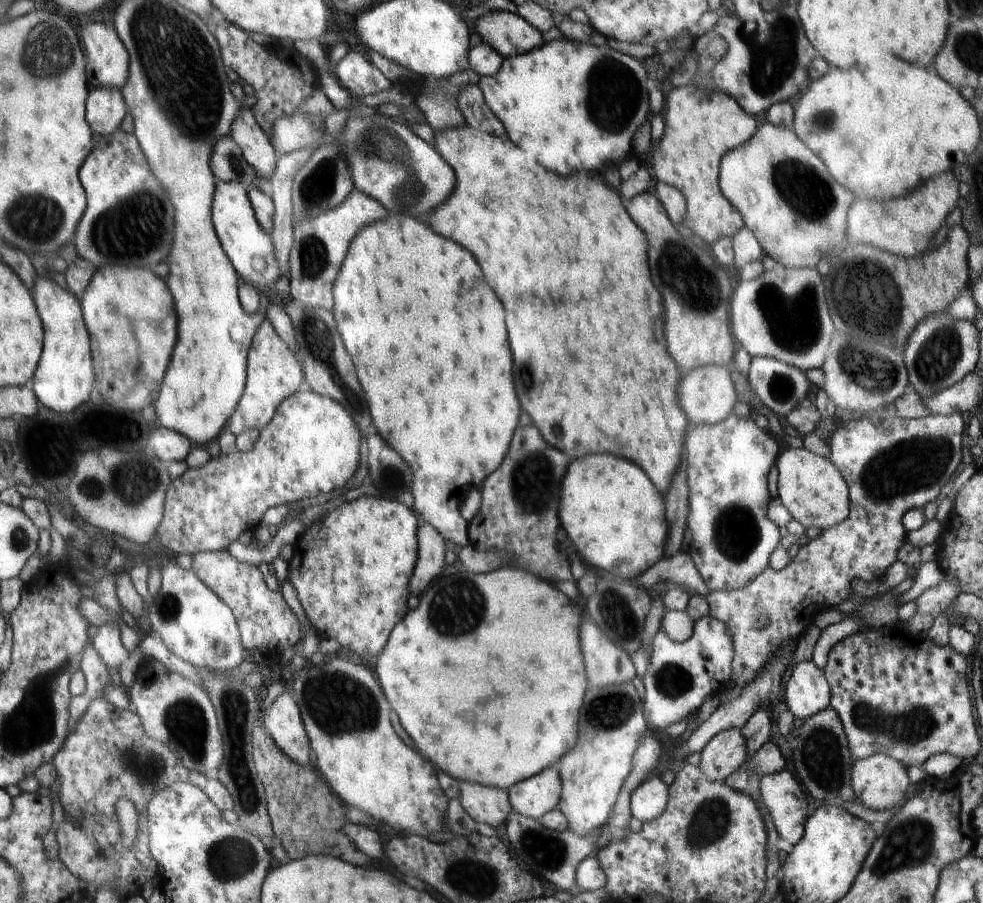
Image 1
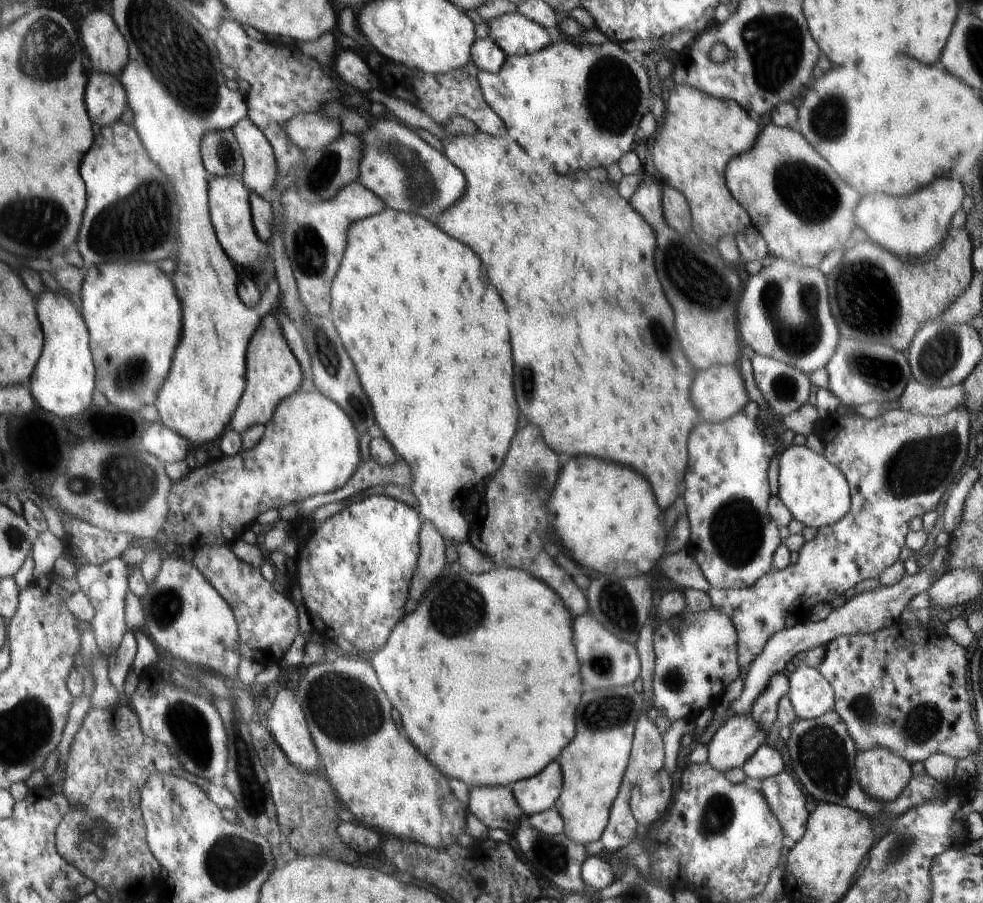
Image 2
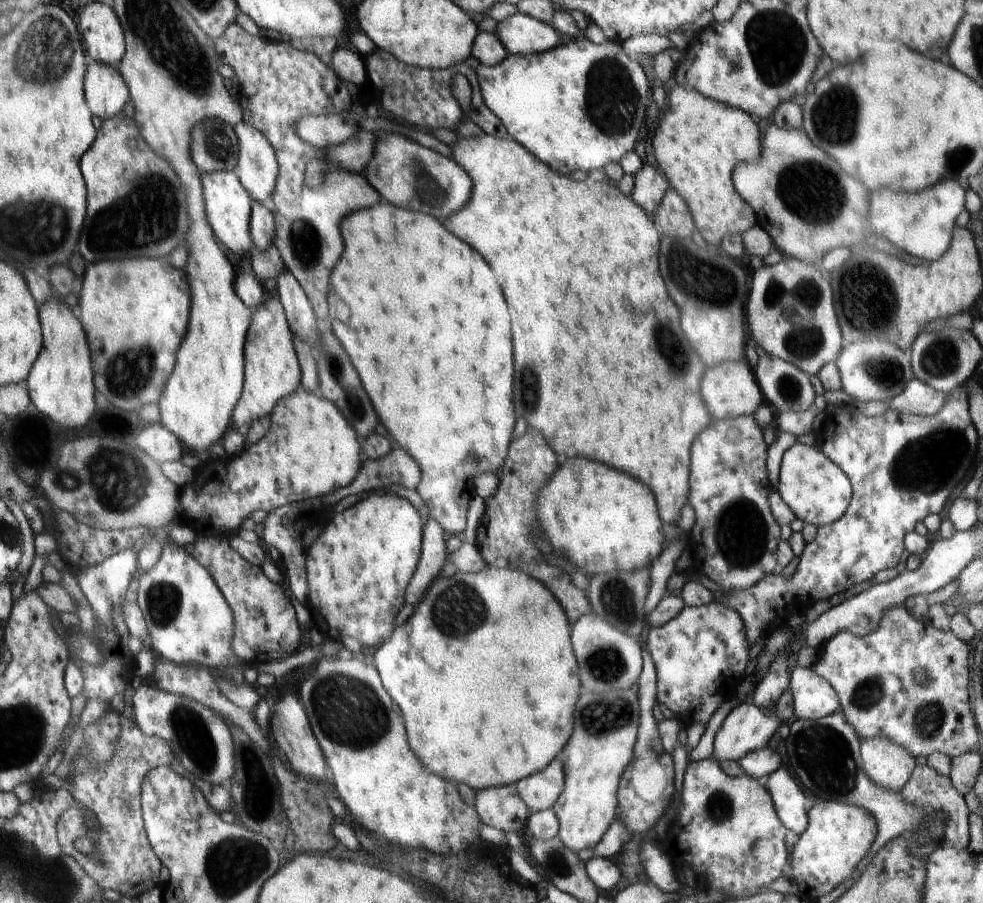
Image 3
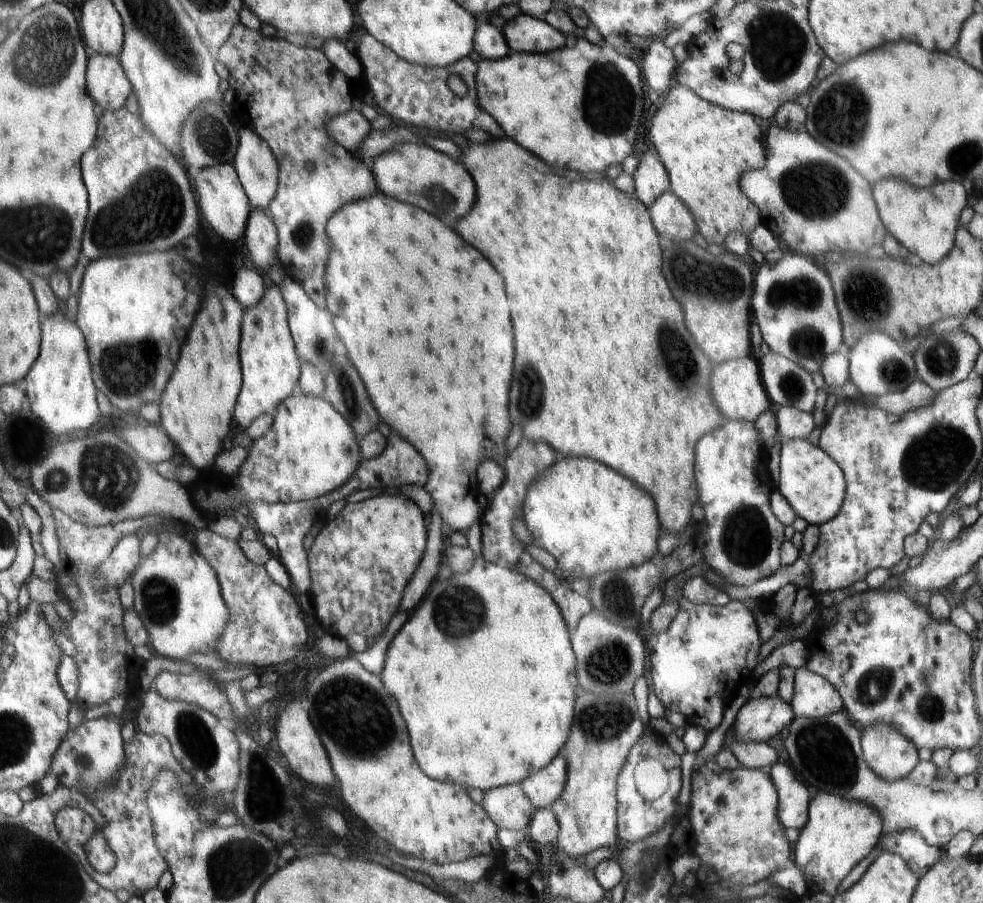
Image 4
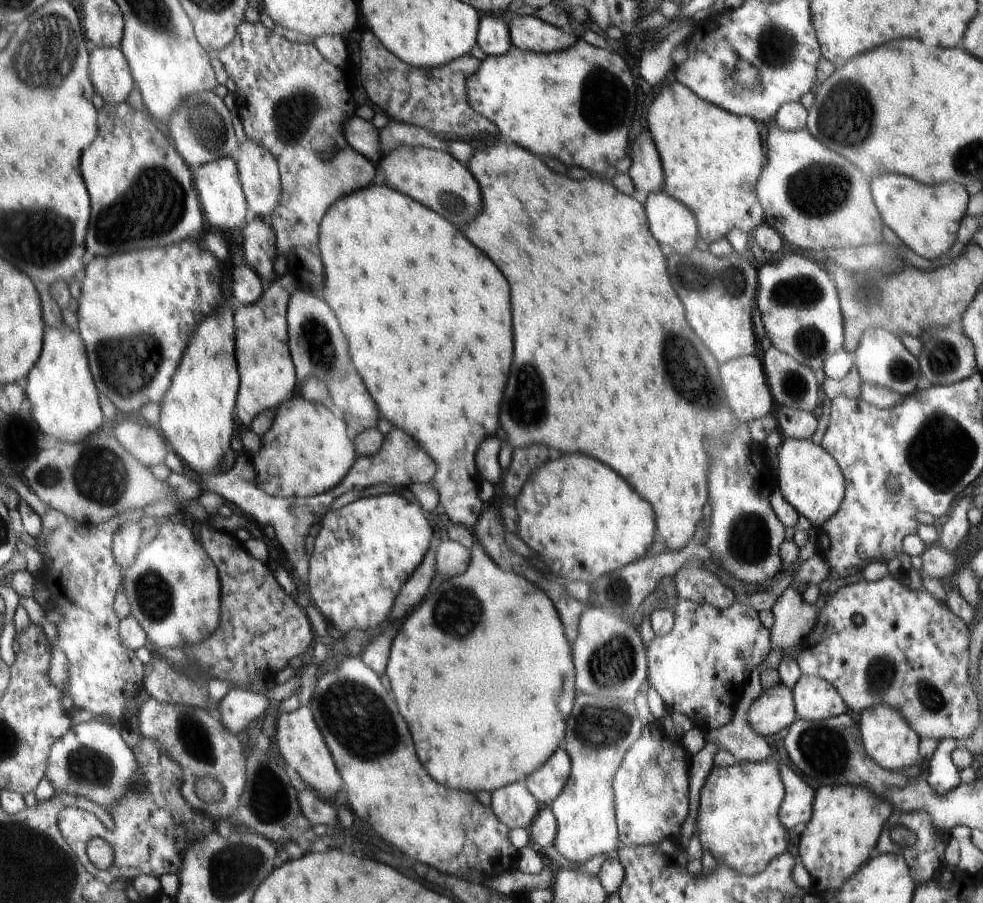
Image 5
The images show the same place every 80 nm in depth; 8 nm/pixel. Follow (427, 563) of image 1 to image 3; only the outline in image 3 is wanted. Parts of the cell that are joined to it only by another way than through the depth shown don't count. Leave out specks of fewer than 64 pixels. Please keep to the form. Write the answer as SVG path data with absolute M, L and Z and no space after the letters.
M428 516L426 526L422 533L422 560L418 570L408 584L404 604L420 604L430 586L430 580L442 572L443 566L448 562L447 544L444 541L444 529L432 516Z

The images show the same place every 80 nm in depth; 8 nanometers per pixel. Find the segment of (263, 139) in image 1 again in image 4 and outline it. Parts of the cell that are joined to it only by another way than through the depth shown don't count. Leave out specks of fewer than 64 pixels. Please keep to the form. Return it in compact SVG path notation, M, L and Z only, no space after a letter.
M238 127L239 146L233 161L239 182L255 210L267 211L278 193L278 162L255 131Z

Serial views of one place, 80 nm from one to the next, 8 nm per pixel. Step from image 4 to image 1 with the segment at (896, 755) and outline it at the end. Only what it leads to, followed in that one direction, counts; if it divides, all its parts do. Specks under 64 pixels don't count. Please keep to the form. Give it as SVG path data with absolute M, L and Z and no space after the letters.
M882 753L869 756L861 761L853 761L850 780L855 798L867 809L873 811L896 808L903 802L910 788L907 767Z

